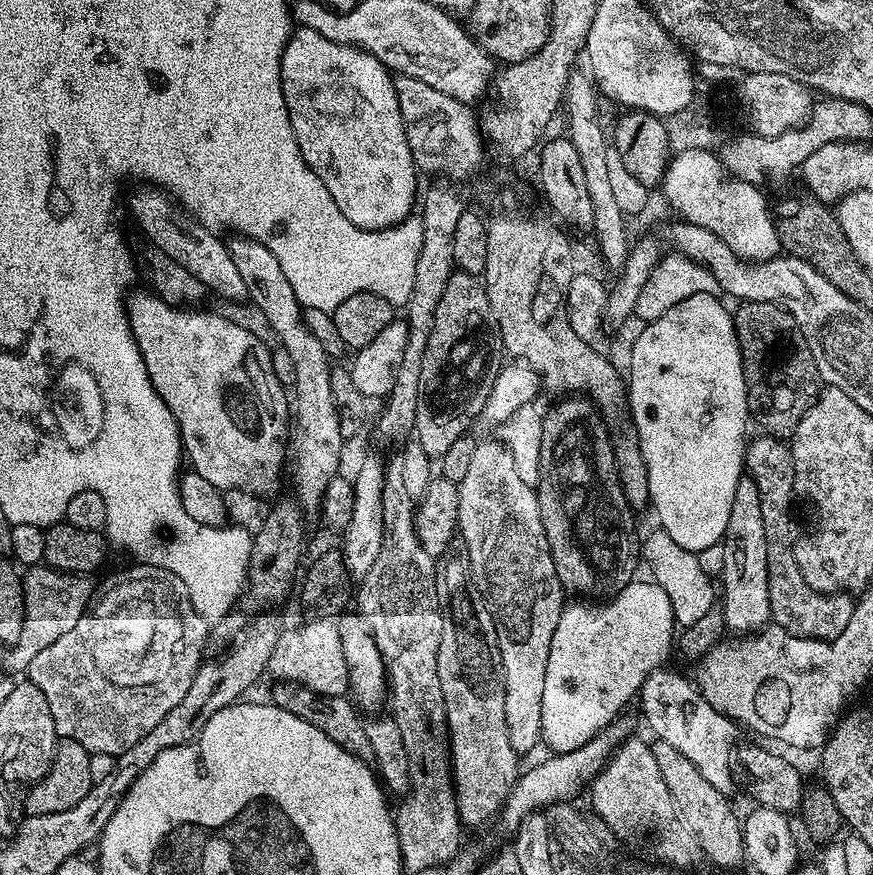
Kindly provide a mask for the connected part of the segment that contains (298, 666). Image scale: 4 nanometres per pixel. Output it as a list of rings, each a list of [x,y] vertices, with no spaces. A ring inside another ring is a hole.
[[[305,619],[305,624],[297,628],[285,627],[280,633],[278,642],[274,646],[274,654],[270,654],[268,672],[276,675],[277,681],[289,680],[298,682],[315,692],[321,692],[327,696],[343,696],[349,691],[348,671],[346,670],[346,654],[342,654],[342,640],[340,638],[340,626],[335,619]]]

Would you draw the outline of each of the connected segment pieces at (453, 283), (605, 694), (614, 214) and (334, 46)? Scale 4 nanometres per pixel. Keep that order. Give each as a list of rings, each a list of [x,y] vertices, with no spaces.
[[[453,271],[446,282],[446,290],[442,290],[442,299],[438,302],[438,310],[434,310],[434,326],[430,338],[424,347],[422,358],[422,374],[418,378],[418,406],[414,425],[415,443],[426,450],[429,458],[439,458],[458,442],[469,431],[468,427],[478,420],[487,396],[495,382],[498,369],[501,367],[502,345],[498,335],[494,310],[490,310],[490,298],[486,294],[483,283],[468,272]]]
[[[633,579],[631,584],[623,585],[619,592],[603,602],[592,602],[596,604],[572,604],[572,602],[568,602],[565,603],[564,609],[560,612],[558,626],[554,626],[554,638],[550,638],[550,658],[546,658],[546,686],[542,686],[542,722],[540,723],[540,739],[545,745],[548,743],[552,747],[551,751],[553,753],[578,750],[578,746],[590,742],[590,738],[594,738],[599,732],[604,731],[609,724],[613,723],[623,713],[620,711],[631,700],[633,703],[637,699],[640,687],[650,673],[657,671],[663,665],[660,663],[671,652],[674,652],[674,637],[678,632],[678,623],[674,610],[671,608],[670,598],[667,597],[662,586],[653,583],[651,579],[640,579]]]
[[[573,70],[568,75],[568,81],[564,87],[562,101],[562,116],[568,119],[567,139],[578,152],[579,161],[582,162],[583,173],[586,178],[586,193],[589,194],[590,206],[593,214],[590,221],[592,232],[596,235],[596,244],[600,247],[600,256],[614,270],[620,270],[627,260],[630,239],[628,240],[628,228],[626,217],[622,210],[618,210],[618,202],[612,196],[610,182],[606,171],[606,154],[610,147],[606,128],[600,125],[596,117],[596,108],[592,105],[592,92],[594,93],[594,81],[587,71]]]
[[[297,27],[280,59],[280,81],[298,150],[306,166],[310,166],[310,170],[322,178],[322,186],[330,190],[334,206],[338,206],[338,210],[342,210],[354,226],[371,232],[393,228],[413,215],[418,200],[418,171],[406,142],[402,110],[398,110],[398,94],[394,90],[394,76],[386,65],[360,48],[324,38],[318,30]]]

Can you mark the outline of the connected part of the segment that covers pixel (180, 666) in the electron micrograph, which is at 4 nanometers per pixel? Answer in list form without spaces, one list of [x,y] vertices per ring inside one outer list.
[[[136,562],[131,566],[136,575],[136,593],[120,596],[119,582],[112,576],[106,577],[104,585],[95,589],[74,630],[62,634],[58,642],[50,642],[50,646],[30,662],[26,673],[27,679],[46,694],[46,702],[50,702],[57,737],[82,742],[88,752],[117,758],[130,750],[138,738],[146,738],[146,734],[186,698],[186,690],[190,690],[201,666],[200,651],[210,628],[209,621],[194,610],[186,582],[182,582],[178,574],[153,564]]]

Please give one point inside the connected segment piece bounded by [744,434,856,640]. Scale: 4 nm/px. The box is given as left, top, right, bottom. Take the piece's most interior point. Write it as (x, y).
(796, 607)

